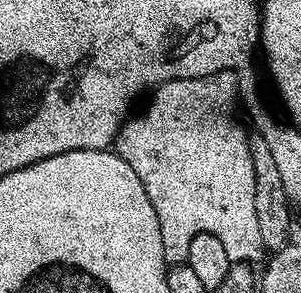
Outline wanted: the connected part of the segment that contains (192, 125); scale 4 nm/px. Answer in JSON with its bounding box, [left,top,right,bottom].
[115,78,267,263]

